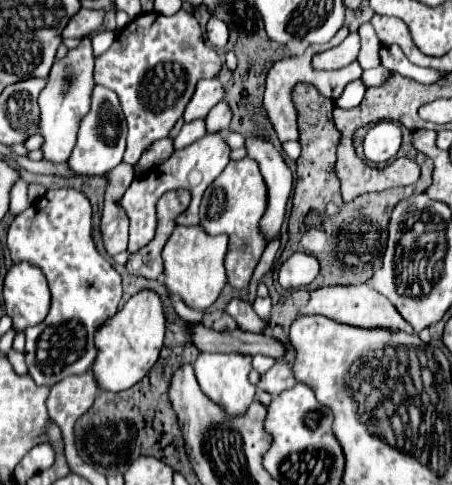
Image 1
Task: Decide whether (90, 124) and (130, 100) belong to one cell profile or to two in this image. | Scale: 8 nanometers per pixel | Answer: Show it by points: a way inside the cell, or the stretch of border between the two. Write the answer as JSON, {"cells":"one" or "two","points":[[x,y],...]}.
{"cells":"two","points":[[96,84],[112,89],[117,93],[118,100],[121,102],[121,107],[128,123],[126,149],[122,162]]}

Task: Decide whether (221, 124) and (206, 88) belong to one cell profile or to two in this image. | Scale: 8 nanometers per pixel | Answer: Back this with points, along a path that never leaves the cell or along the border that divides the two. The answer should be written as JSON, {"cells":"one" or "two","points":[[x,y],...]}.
{"cells":"two","points":[[205,118],[208,117],[209,111],[211,111],[211,109],[224,98]]}

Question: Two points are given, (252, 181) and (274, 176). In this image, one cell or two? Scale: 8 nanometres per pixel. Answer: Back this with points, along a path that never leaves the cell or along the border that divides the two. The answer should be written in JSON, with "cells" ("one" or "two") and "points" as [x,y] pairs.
{"cells":"two","points":[[247,156],[253,159],[254,162],[257,162],[259,171],[267,184],[268,205],[261,219],[260,228],[268,242]]}

